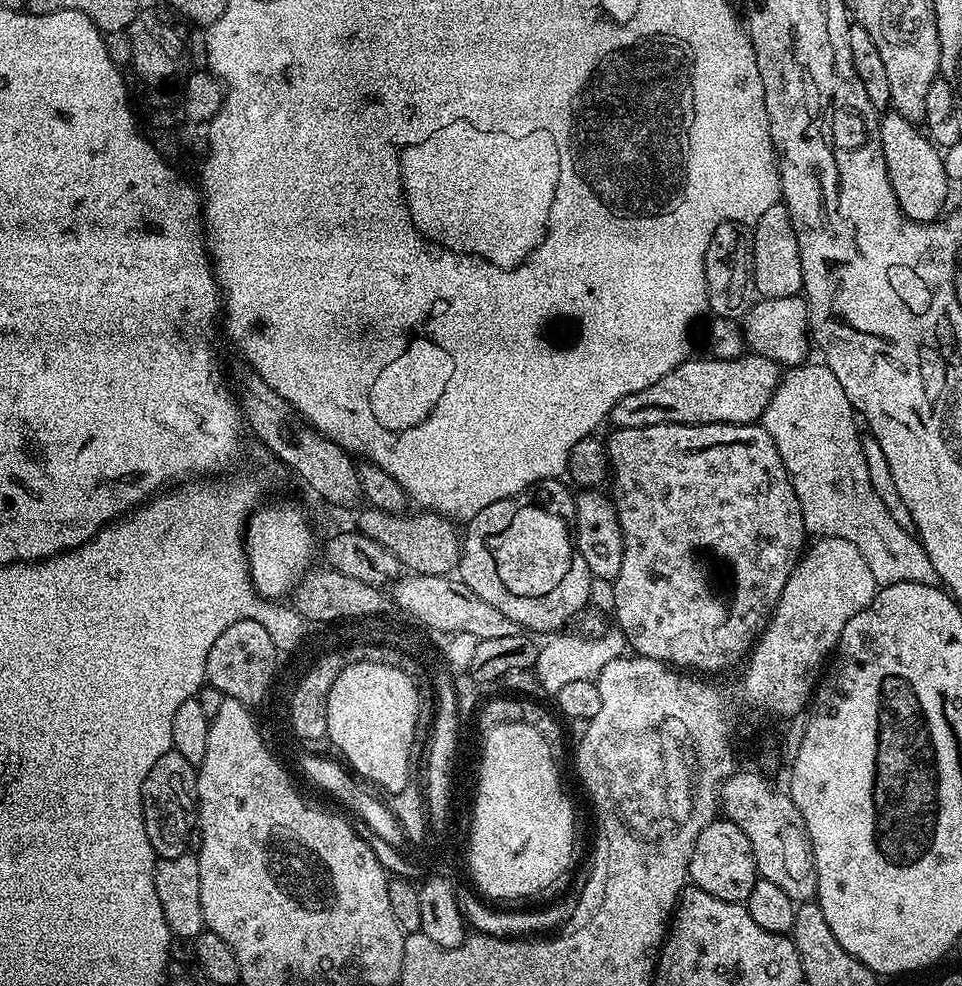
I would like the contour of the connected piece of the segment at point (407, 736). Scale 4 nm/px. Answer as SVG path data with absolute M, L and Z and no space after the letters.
M361 666L348 668L348 673L339 669L324 706L324 722L326 735L332 740L335 751L345 756L343 759L357 777L373 780L388 794L399 788L404 780L404 740L412 740L412 687L393 668Z

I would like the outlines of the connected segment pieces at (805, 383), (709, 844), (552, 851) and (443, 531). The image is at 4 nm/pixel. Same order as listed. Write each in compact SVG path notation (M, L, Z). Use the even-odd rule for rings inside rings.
M812 363L798 364L781 375L780 385L774 390L762 417L762 426L770 434L774 446L778 446L778 454L794 486L798 506L802 506L805 533L812 538L833 536L854 542L854 546L858 546L858 554L866 558L866 566L870 566L870 574L874 574L877 585L898 582L936 584L934 562L930 562L919 539L909 529L898 526L894 518L890 518L890 510L886 510L882 498L878 498L870 482L870 470L866 470L866 458L860 445L862 432L856 429L858 416L850 398L846 398L846 390L842 390L842 382L834 378L827 364Z
M717 818L698 834L696 845L692 848L692 857L688 863L688 879L693 885L706 894L719 900L734 902L735 904L747 902L750 890L754 890L758 879L754 850L750 850L750 841L746 834L738 830L734 822Z
M525 722L512 724L500 732L491 732L480 754L474 799L470 804L471 827L468 829L466 855L473 882L489 901L520 902L523 896L536 896L546 891L572 864L572 847L576 844L576 816L560 785L556 760L548 747L550 744L543 731Z
M364 506L354 528L366 538L374 538L374 542L390 550L390 554L394 554L409 573L418 576L446 576L455 573L462 547L462 536L457 525L449 517L440 516L437 512L420 510L417 513L417 516L396 515L376 507Z

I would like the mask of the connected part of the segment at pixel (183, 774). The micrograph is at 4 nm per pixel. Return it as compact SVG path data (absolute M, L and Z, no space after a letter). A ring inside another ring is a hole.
M175 750L162 754L154 766L150 766L150 774L146 774L146 782L142 782L142 810L146 838L150 846L161 860L178 858L189 851L188 835L193 835L198 824L196 806L196 774L197 769L182 754Z

